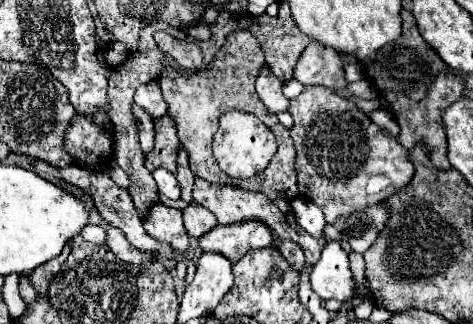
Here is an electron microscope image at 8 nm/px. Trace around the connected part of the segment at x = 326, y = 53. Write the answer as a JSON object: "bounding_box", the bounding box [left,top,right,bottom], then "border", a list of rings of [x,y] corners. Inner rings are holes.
{"bounding_box":[294,44,348,90],"border":[[[308,44],[306,50],[300,54],[294,78],[304,86],[326,86],[330,90],[342,90],[348,86],[342,74],[342,58],[338,52],[330,48],[322,48],[322,44]]]}

